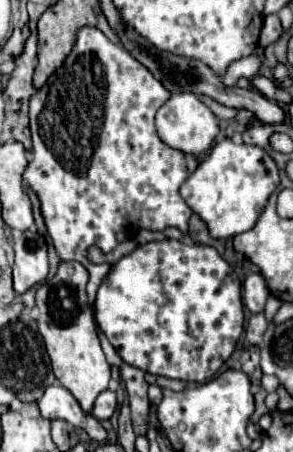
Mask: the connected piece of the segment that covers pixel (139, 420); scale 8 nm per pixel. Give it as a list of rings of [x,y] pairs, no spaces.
[[[99,331],[101,337],[101,345],[103,351],[107,355],[109,363],[115,363],[121,369],[121,379],[125,381],[127,387],[127,395],[129,395],[129,405],[131,405],[131,419],[133,419],[133,429],[135,435],[147,435],[149,429],[149,399],[147,399],[147,381],[145,381],[145,373],[137,367],[127,365],[117,351],[113,349],[113,345],[107,341],[107,337]]]

